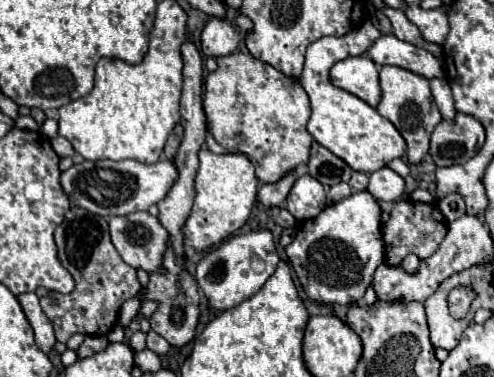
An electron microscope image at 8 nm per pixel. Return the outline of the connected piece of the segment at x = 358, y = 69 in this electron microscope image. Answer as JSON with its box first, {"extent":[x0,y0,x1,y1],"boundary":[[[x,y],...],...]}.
{"extent":[330,56,382,108],"boundary":[[[366,56],[336,62],[330,70],[330,80],[334,86],[358,96],[372,108],[380,104],[382,90],[378,84],[378,66]]]}

